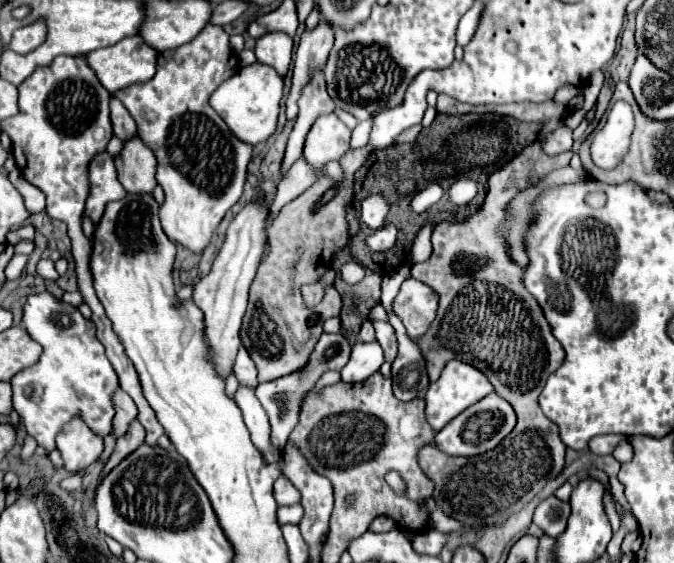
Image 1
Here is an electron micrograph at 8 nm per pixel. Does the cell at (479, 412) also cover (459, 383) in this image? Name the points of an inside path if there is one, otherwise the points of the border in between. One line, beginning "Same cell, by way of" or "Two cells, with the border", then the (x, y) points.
Two cells, with the border (437, 432), (444, 429), (445, 424), (455, 419), (462, 411), (465, 411), (474, 403), (486, 397), (486, 395), (494, 392)

